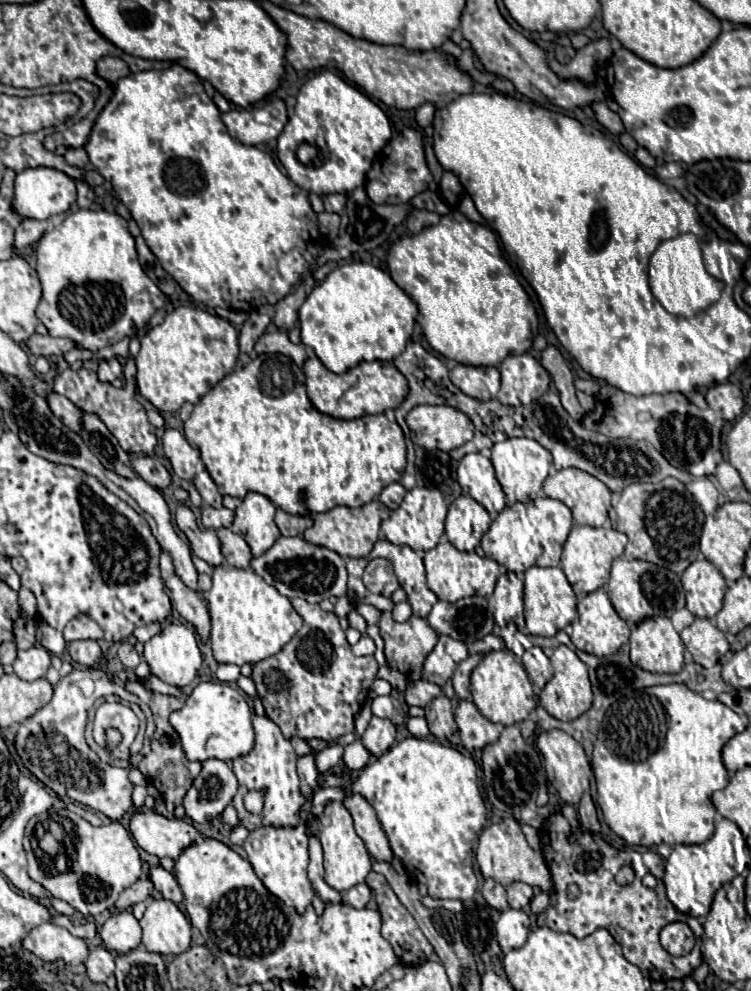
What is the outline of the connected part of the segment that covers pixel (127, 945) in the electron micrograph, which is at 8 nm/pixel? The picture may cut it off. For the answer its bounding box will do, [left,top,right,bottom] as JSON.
[99,912,141,952]

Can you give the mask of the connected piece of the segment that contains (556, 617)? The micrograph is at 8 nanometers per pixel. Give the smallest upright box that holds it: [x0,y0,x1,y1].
[525,566,577,636]

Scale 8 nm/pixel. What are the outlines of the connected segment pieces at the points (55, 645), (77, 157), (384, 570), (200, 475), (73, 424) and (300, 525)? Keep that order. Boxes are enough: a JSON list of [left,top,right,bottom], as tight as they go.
[[37,624,67,656],[65,148,89,168],[363,558,399,596],[195,468,223,508],[47,392,81,430],[275,508,313,536]]

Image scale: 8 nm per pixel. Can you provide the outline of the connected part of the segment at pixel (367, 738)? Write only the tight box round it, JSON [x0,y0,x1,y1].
[363,716,395,756]

